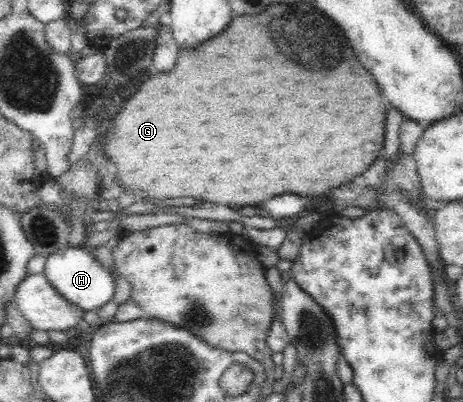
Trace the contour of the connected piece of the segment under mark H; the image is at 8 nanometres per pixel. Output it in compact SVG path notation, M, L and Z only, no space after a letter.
M70 245L67 249L57 250L48 255L43 274L57 293L83 311L97 311L114 297L115 285L111 272L81 247Z

